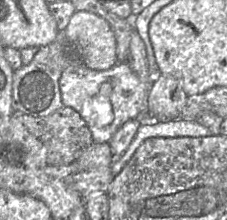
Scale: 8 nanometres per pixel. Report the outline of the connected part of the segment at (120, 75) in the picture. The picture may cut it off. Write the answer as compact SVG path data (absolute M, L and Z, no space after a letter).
M79 58L64 69L59 89L63 106L73 108L80 114L95 143L108 143L124 123L148 113L150 86L141 82L127 63L117 63L111 69L97 71L87 68Z

